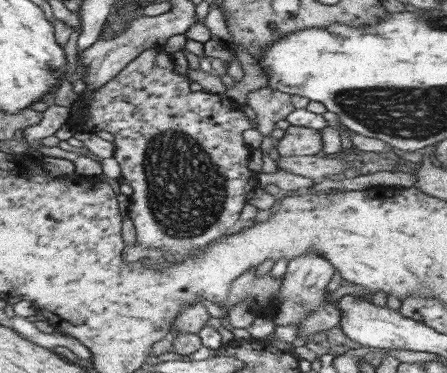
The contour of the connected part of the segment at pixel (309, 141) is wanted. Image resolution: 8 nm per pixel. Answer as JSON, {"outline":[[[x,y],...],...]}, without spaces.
{"outline":[[[291,125],[277,146],[282,156],[316,155],[323,150],[321,132],[307,126]]]}

